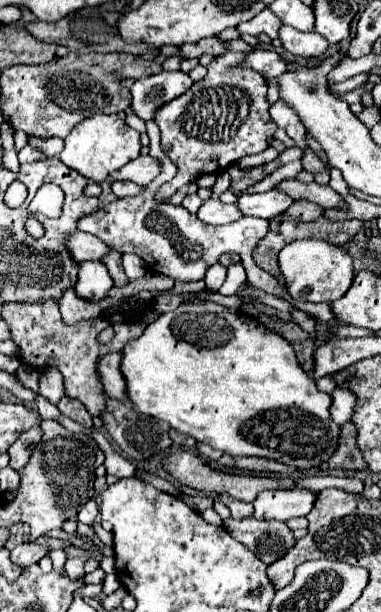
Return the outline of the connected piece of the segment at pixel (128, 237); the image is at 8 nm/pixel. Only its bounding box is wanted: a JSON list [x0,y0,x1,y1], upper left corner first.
[80,186,334,323]

